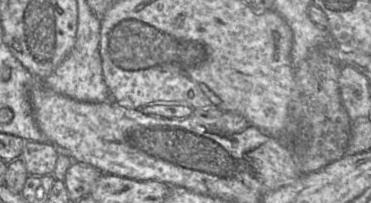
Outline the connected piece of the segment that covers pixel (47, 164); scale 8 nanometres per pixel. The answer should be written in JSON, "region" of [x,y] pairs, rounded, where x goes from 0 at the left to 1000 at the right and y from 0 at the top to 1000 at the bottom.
{"region":[[[73,695],[54,783],[84,867],[140,862],[162,749],[137,704]]]}

